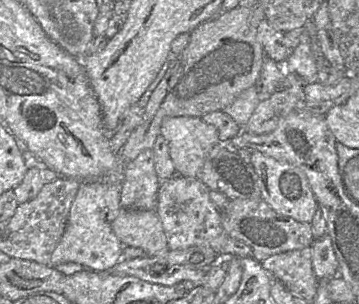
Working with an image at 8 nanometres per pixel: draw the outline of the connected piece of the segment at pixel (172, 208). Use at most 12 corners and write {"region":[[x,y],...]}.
{"region":[[197,178],[161,181],[156,211],[169,250],[211,247],[252,257],[227,235],[211,190]]}

